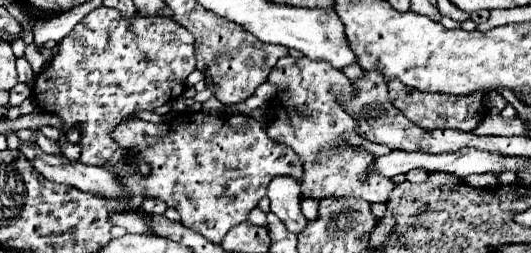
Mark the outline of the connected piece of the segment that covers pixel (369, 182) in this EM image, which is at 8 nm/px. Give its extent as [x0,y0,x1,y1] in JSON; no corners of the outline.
[266,56,394,202]

